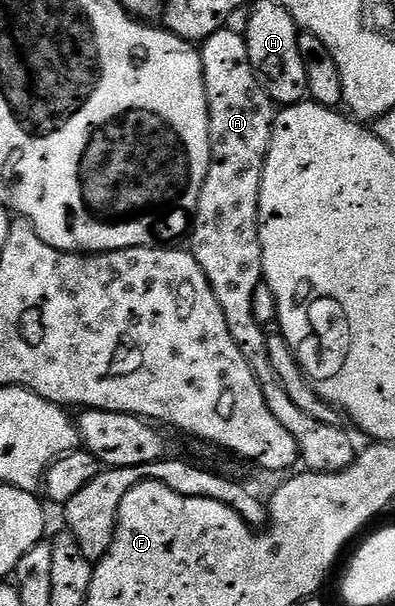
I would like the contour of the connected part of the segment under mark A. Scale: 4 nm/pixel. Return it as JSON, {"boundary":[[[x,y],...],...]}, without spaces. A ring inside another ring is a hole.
{"boundary":[[[228,30],[219,31],[204,40],[199,52],[204,66],[204,84],[208,98],[212,164],[206,173],[206,181],[202,185],[202,197],[198,197],[196,217],[192,220],[190,250],[198,261],[198,265],[202,265],[202,273],[206,273],[210,281],[210,289],[214,289],[214,297],[218,297],[222,317],[226,317],[226,325],[230,328],[230,337],[234,337],[238,349],[242,349],[242,357],[246,357],[246,361],[252,366],[252,372],[256,374],[256,380],[262,389],[262,397],[266,397],[266,405],[270,405],[270,413],[274,413],[274,417],[278,417],[278,421],[286,425],[286,433],[294,437],[299,462],[304,463],[303,466],[307,470],[315,471],[317,475],[338,473],[349,467],[356,459],[358,447],[352,444],[352,439],[344,432],[343,426],[322,425],[322,421],[314,421],[314,417],[302,413],[302,409],[298,409],[298,405],[290,401],[286,389],[282,389],[282,381],[278,381],[278,373],[274,373],[274,365],[270,365],[269,332],[265,324],[260,323],[258,317],[254,317],[254,289],[258,289],[258,285],[264,282],[260,222],[258,221],[260,186],[264,162],[272,140],[272,123],[276,120],[277,108],[250,61],[248,40],[244,35]]]}

